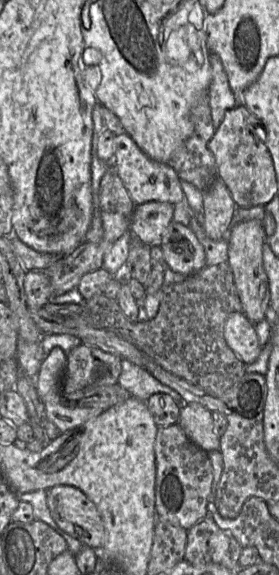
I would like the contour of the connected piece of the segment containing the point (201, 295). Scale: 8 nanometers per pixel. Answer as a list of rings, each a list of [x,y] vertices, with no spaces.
[[[229,263],[205,266],[180,283],[164,285],[163,298],[157,315],[145,322],[131,322],[122,312],[116,299],[103,294],[83,301],[81,312],[61,316],[45,308],[29,311],[35,324],[44,334],[76,334],[79,329],[93,328],[112,333],[142,351],[168,372],[190,382],[214,397],[221,397],[245,374],[245,363],[227,345],[224,326],[228,316],[241,312]]]

